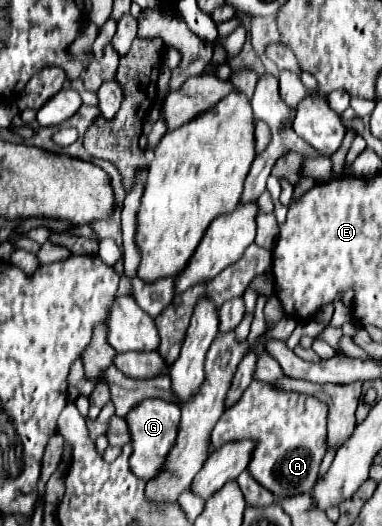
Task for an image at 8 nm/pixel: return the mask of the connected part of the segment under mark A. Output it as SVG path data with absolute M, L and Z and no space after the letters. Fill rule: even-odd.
M254 380L242 392L242 398L234 406L228 406L220 416L211 434L211 446L217 448L217 446L222 446L226 442L246 440L246 438L254 440L256 448L254 448L250 464L248 464L250 476L258 484L268 488L274 496L290 498L290 496L310 492L314 488L316 480L318 480L318 468L320 468L322 458L328 450L328 446L326 446L326 426L328 426L326 418L328 418L326 402L322 402L314 396L308 396L308 394L280 390L276 384L270 384L270 382Z

